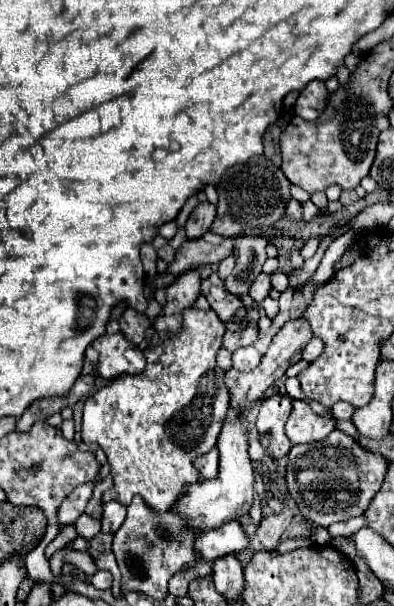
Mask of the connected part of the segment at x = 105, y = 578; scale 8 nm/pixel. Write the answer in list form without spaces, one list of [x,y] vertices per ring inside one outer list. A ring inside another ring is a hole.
[[[98,570],[98,572],[92,576],[90,584],[92,584],[94,588],[98,588],[98,590],[108,590],[108,588],[112,588],[112,574],[110,574],[110,572],[104,572],[104,570]]]

